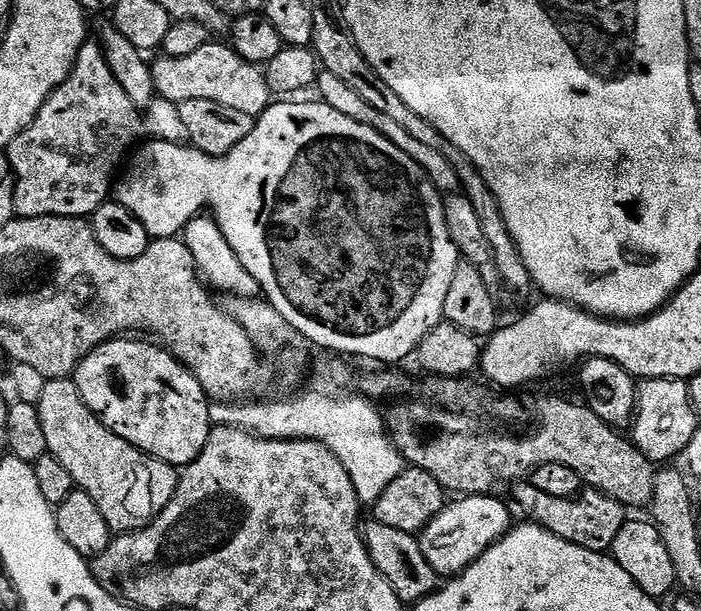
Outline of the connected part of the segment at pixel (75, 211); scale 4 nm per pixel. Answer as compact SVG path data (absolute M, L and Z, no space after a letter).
M86 42L76 58L72 72L42 106L36 120L21 133L18 146L11 149L16 211L21 217L88 218L105 204L113 195L114 185L117 183L122 165L137 147L136 139L146 132L146 120L142 115L142 108L140 112L139 106L132 100L135 100L133 93L122 88L122 83L112 73L101 45Z

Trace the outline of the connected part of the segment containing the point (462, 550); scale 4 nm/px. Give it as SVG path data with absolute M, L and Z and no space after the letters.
M468 496L465 500L445 503L444 509L422 532L424 556L437 573L459 574L490 546L497 544L514 527L512 512L496 496Z

